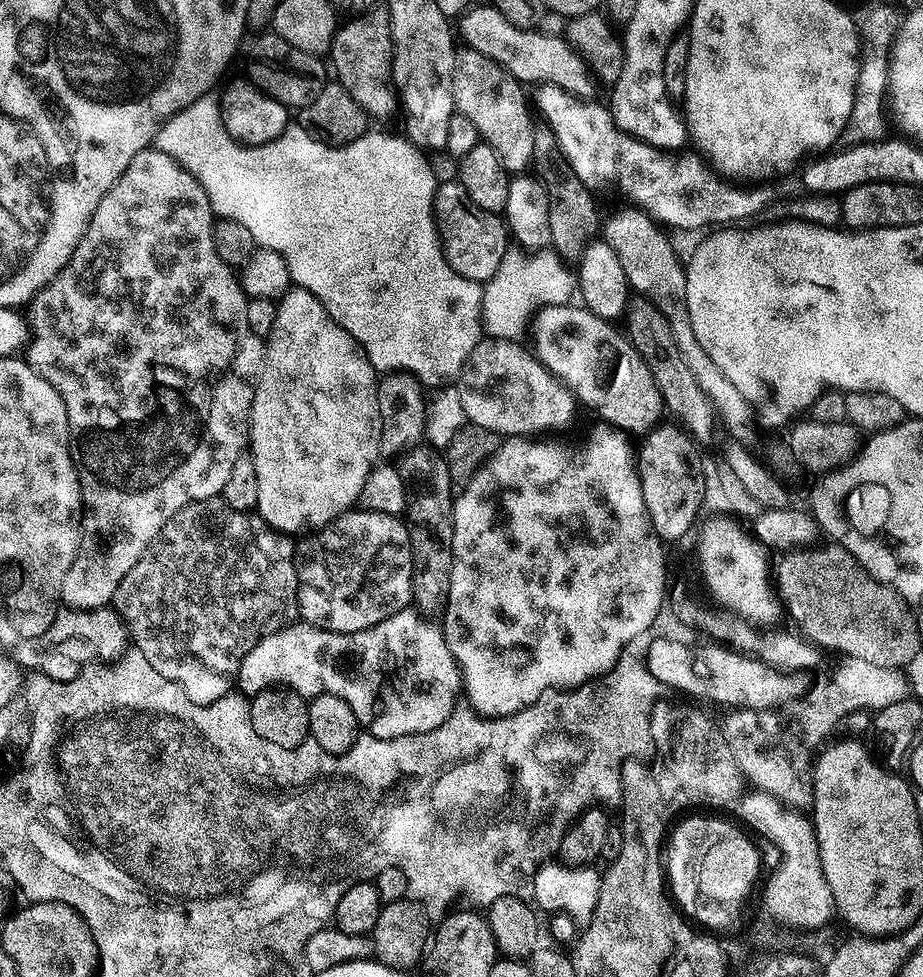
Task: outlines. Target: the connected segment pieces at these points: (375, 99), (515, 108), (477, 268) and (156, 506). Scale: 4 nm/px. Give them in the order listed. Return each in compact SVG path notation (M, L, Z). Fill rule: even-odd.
M373 6L361 11L360 16L339 25L332 38L330 68L335 79L362 106L369 117L388 116L398 108L398 96L392 79L392 35L387 7Z
M471 50L457 51L452 71L452 102L455 111L466 114L466 118L478 126L481 141L488 144L494 154L498 154L502 166L509 174L523 173L527 169L524 167L533 163L537 129L532 128L533 113L529 103L527 106L524 102L523 91L525 89L520 81L490 58Z
M455 179L448 180L445 184L443 181L437 187L436 197L432 203L432 213L436 219L436 232L440 235L440 245L450 267L467 280L488 281L498 270L502 258L510 251L510 233L503 215L482 210L482 206L470 202L470 194L466 194L464 187Z
M155 146L145 148L144 151L134 157L130 162L130 166L126 166L126 170L120 175L118 182L114 182L114 186L110 186L110 190L102 198L102 202L98 202L98 206L88 223L88 229L84 231L84 236L78 242L74 254L68 259L68 264L56 275L51 284L47 284L43 291L30 302L30 309L32 308L32 316L30 315L31 342L26 350L26 362L37 374L42 378L46 378L46 382L50 382L50 386L54 386L54 390L58 390L58 394L66 406L68 427L75 440L75 443L72 444L72 454L76 462L76 472L80 475L80 493L84 495L86 509L80 533L80 553L74 558L70 570L66 570L66 578L62 578L62 586L60 587L59 599L64 600L63 603L67 607L103 608L111 605L112 596L118 590L118 582L122 582L122 578L126 578L126 574L130 574L130 570L134 570L134 562L138 562L138 558L142 558L142 554L154 542L154 538L158 538L162 526L166 526L166 522L170 522L170 518L174 518L174 514L178 514L178 510L182 510L187 504L219 497L226 486L226 478L230 478L230 470L234 467L234 462L238 462L238 458L245 455L246 449L249 447L252 403L260 379L260 372L264 369L266 344L261 337L254 334L254 330L250 330L250 322L246 322L246 306L249 297L244 295L244 288L240 284L237 273L229 268L228 264L222 262L222 258L218 258L218 250L214 250L214 238L212 237L214 215L212 216L212 204L208 201L208 192L209 189L198 183L181 164L174 162L174 158L170 158Z

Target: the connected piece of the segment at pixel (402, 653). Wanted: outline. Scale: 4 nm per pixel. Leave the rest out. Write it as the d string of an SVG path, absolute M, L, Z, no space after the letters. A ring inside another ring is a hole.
M409 606L357 632L331 632L303 622L291 624L281 632L260 640L258 646L254 646L254 650L242 658L235 687L248 698L277 686L291 688L305 698L329 692L347 702L350 710L354 710L354 718L367 735L383 740L429 732L445 724L458 707L456 699L462 696L462 677L454 654L450 654L450 646L446 646L443 627L427 618L432 619L423 611Z

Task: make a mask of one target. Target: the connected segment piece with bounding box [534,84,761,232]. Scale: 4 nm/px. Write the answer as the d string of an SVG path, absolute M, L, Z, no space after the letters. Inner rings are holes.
M553 84L535 85L534 92L535 111L538 116L540 111L541 118L548 123L545 124L547 131L554 134L559 155L567 160L572 172L578 174L585 185L616 180L617 186L632 199L629 201L635 207L669 229L685 228L692 232L695 228L736 226L740 224L736 216L748 222L753 219L748 212L754 218L761 215L756 206L760 202L758 194L738 196L738 186L731 179L721 176L699 155L691 154L671 160L668 157L671 155L650 148L620 131L605 105L603 108L600 104L592 104L596 102L581 102Z

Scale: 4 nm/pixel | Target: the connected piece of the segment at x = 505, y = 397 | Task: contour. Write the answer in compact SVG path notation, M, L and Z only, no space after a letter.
M482 338L464 363L464 370L458 377L458 389L467 423L494 431L501 438L536 438L542 434L539 432L556 432L575 418L578 409L578 401L567 386L547 372L535 355L524 350L516 340Z

